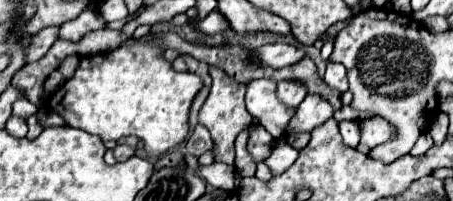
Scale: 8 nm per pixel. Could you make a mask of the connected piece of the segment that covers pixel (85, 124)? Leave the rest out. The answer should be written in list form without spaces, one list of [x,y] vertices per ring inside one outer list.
[[[135,42],[111,52],[83,56],[75,76],[59,90],[61,98],[57,100],[55,94],[51,100],[53,110],[61,114],[69,126],[97,134],[103,142],[137,136],[143,140],[147,156],[159,158],[187,138],[189,108],[203,88],[199,76],[175,72],[163,56],[165,50],[165,46]]]

